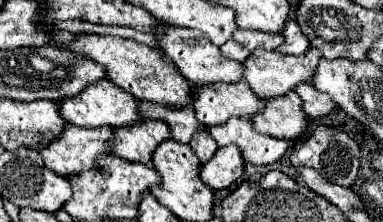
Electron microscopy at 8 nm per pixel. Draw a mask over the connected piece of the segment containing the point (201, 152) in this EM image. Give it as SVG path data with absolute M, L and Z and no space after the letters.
M205 131L205 133L197 133L197 137L193 137L193 141L189 143L189 147L193 149L193 153L203 161L203 163L207 163L213 155L215 155L215 151L219 149L217 147L217 143L213 141L213 137Z

